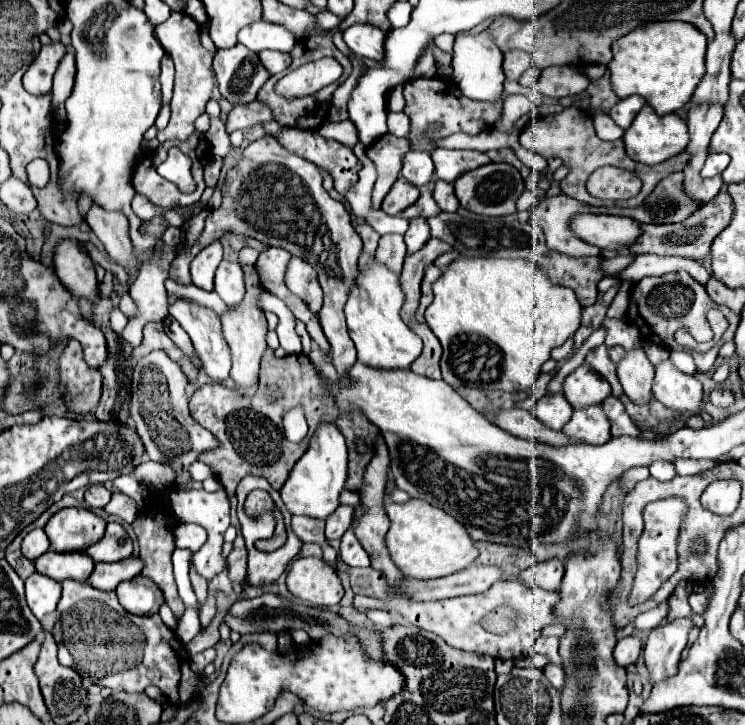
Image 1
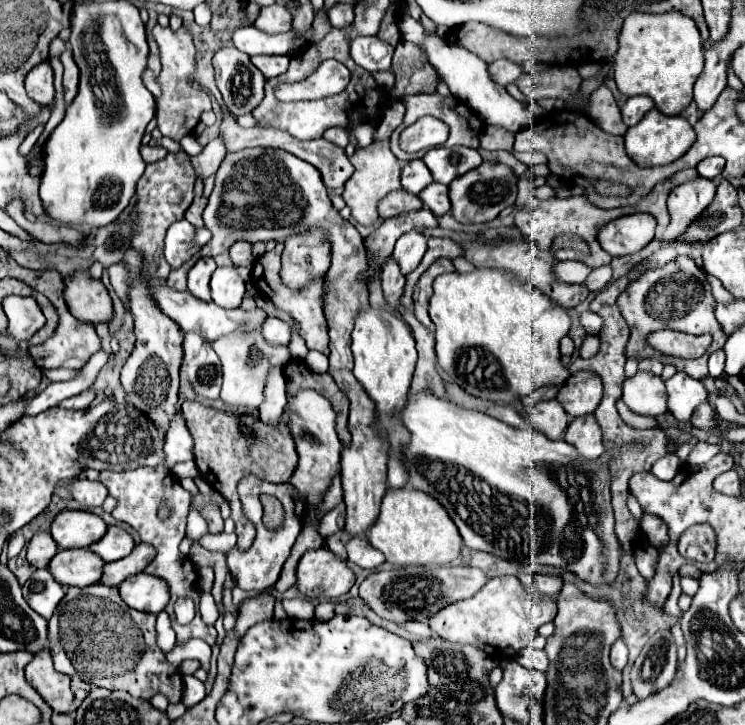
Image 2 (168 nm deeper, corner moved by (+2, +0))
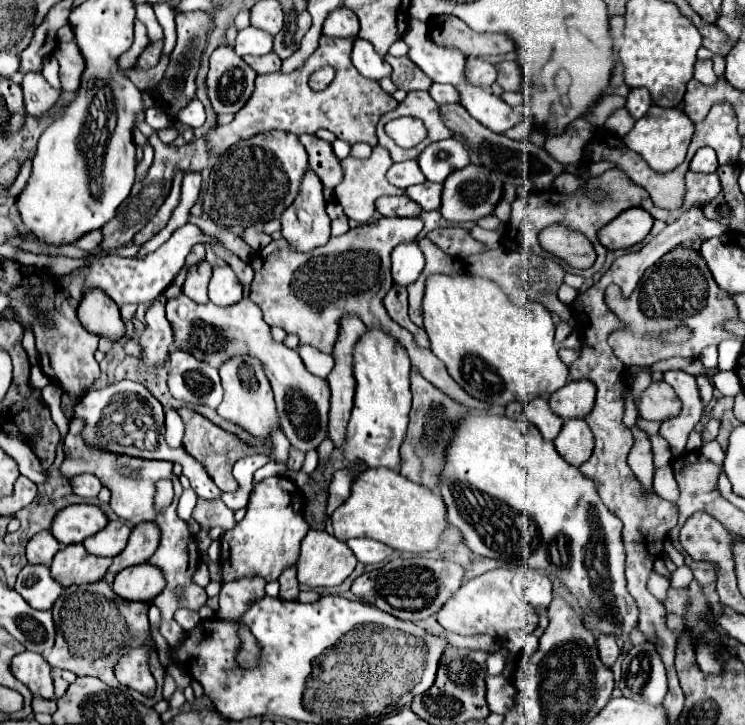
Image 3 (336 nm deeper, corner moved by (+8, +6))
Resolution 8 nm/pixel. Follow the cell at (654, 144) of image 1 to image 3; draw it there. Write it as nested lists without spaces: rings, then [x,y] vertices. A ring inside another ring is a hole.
[[[652,105],[648,113],[642,119],[638,119],[634,127],[624,135],[624,143],[628,149],[638,153],[654,171],[666,173],[684,161],[692,135],[694,135],[694,123],[688,119],[686,113],[674,107],[666,109],[666,107]]]

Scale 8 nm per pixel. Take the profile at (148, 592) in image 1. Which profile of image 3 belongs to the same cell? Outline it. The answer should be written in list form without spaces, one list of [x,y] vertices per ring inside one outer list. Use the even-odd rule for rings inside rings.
[[[142,563],[140,567],[128,567],[120,571],[112,583],[112,589],[118,597],[126,601],[152,601],[162,589],[166,581],[158,567]]]

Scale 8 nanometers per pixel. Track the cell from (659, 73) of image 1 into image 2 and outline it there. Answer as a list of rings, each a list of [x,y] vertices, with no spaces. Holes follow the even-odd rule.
[[[630,13],[620,31],[620,47],[614,57],[614,79],[618,89],[628,95],[648,95],[654,99],[656,109],[664,115],[680,115],[692,101],[692,87],[704,67],[704,41],[696,23],[678,13],[662,13],[662,15],[646,15],[646,13]]]

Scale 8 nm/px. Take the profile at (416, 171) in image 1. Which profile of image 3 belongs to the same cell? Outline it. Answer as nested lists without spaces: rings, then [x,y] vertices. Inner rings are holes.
[[[402,161],[402,163],[394,163],[388,171],[388,181],[394,185],[394,187],[400,187],[400,189],[408,189],[410,185],[418,185],[418,183],[424,183],[426,177],[422,175],[420,167],[416,161]]]

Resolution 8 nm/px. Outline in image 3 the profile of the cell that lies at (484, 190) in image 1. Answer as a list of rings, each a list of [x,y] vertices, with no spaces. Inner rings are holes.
[[[468,165],[448,181],[444,181],[444,191],[442,191],[442,207],[440,213],[444,219],[454,221],[454,223],[464,223],[464,221],[478,221],[494,211],[498,201],[502,199],[502,181],[492,173],[490,169],[484,169],[482,165]]]

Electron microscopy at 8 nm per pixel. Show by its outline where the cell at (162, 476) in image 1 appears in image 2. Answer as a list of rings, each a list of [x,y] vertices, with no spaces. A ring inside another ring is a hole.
[[[178,407],[176,415],[170,421],[170,429],[166,431],[166,445],[164,445],[166,459],[164,459],[164,465],[168,469],[172,469],[176,463],[192,459],[192,447],[194,447],[192,435],[190,435],[190,431],[184,423],[184,417],[180,413],[180,407]]]

